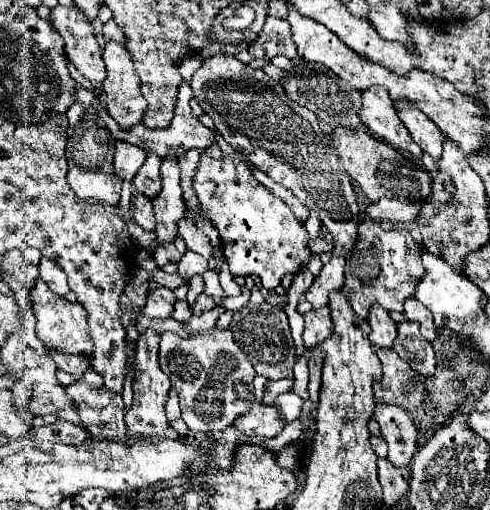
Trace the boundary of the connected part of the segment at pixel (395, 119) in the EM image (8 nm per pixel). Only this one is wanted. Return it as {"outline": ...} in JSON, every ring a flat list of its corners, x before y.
{"outline":[[371,87,361,91,361,95,363,105,359,117,363,125,371,131,371,135,397,151,409,151,411,155,421,159,423,151,419,149,419,145,415,145,415,141,411,141,407,127,403,125,403,121,399,121,399,115,395,113,395,103,391,101,389,93,385,93,381,87]]}

